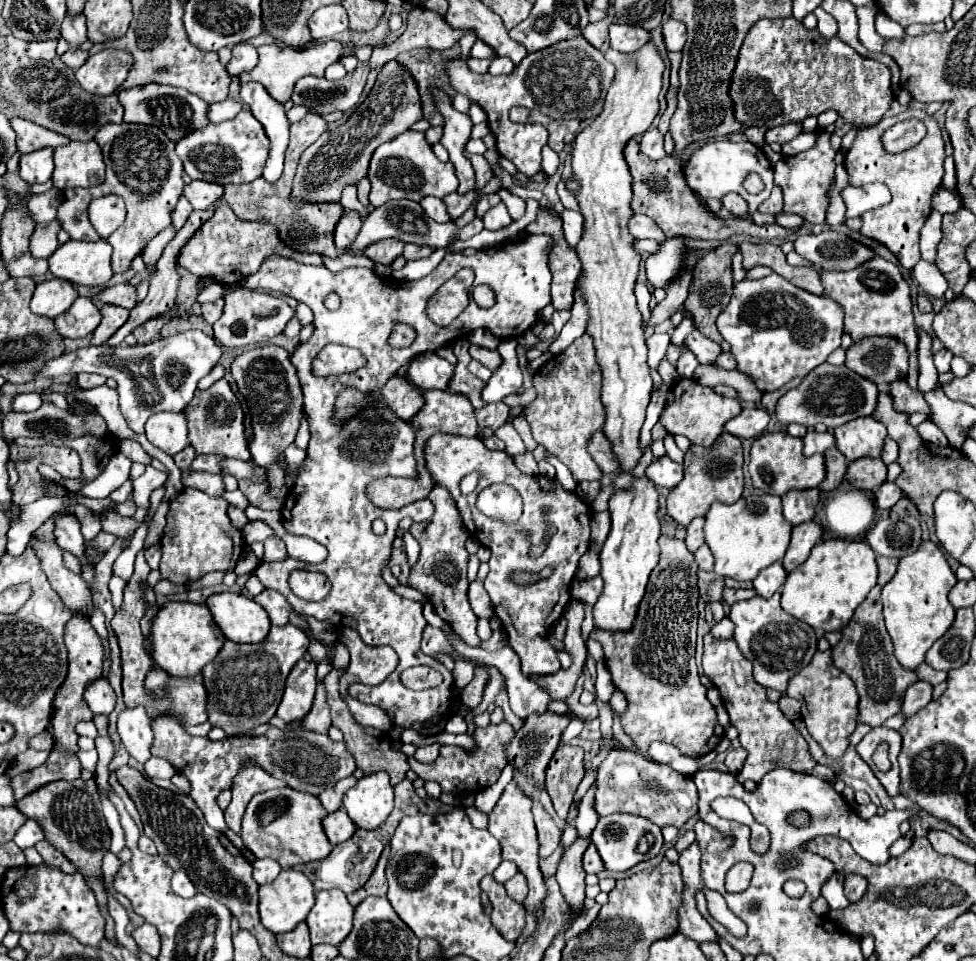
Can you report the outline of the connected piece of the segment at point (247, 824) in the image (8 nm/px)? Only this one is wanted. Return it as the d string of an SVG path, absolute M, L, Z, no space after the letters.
M291 787L257 793L247 805L241 837L243 837L245 847L257 859L269 857L269 859L279 861L283 869L295 867L301 863L325 859L331 853L333 845L325 837L325 831L321 825L325 815L329 813L325 811L325 807L315 795L301 793Z

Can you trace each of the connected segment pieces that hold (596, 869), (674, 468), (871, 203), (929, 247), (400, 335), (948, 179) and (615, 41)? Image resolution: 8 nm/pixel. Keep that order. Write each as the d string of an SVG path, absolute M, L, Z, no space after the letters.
M591 845L591 847L585 851L585 855L583 855L583 867L585 867L585 871L587 871L587 873L595 873L595 875L603 871L601 857L599 857L599 853L597 853L597 847L595 847L595 845Z
M667 455L655 459L647 469L645 469L645 477L649 481L653 481L659 487L667 487L673 489L675 485L681 483L683 479L683 465L671 461Z
M878 182L861 187L848 185L841 192L841 196L847 207L845 219L861 216L869 210L888 204L892 198L887 186Z
M931 213L921 229L921 257L925 261L935 261L937 241L941 241L941 213Z
M397 323L397 325L395 325L395 331L391 333L389 343L391 343L393 347L407 347L407 345L413 343L413 339L415 339L415 331L413 331L409 325Z
M949 153L947 159L945 159L943 185L945 185L947 189L955 189L955 185L957 185L957 175L955 175L955 165L953 165L953 157L951 157L951 153Z
M609 25L609 37L611 47L623 53L639 51L649 41L649 31L637 27L637 25Z

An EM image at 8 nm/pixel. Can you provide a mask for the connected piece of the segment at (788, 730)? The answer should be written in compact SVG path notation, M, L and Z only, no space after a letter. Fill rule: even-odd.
M711 633L705 635L705 653L703 653L703 671L711 683L719 689L723 705L731 717L731 725L739 729L741 747L749 753L743 765L743 771L737 773L737 781L745 783L747 779L759 783L765 773L777 767L789 767L793 771L810 774L816 766L809 747L797 727L783 715L777 703L769 701L765 687L753 679L751 661L745 659L735 643L735 639L715 639Z

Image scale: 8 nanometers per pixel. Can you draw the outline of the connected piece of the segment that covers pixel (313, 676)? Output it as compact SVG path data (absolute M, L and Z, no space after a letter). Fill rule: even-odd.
M301 659L287 677L277 717L281 717L285 723L303 721L303 717L311 711L315 687L317 687L317 665Z

